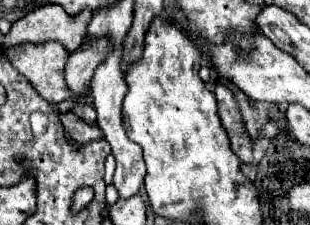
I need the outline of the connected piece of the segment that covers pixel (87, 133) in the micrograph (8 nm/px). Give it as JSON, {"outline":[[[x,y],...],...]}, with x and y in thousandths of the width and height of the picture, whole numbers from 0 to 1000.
{"outline":[[[190,498],[190,533],[197,533],[197,551],[210,560],[223,613],[235,613],[235,622],[255,631],[255,640],[274,640],[274,631],[326,622],[326,613],[332,613],[319,560],[287,560],[287,551],[274,551],[274,542],[255,533],[235,498],[216,498],[216,507],[197,507],[197,498]]]}

